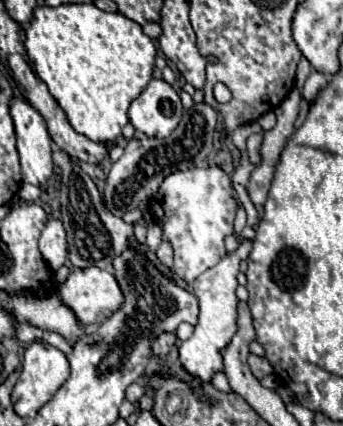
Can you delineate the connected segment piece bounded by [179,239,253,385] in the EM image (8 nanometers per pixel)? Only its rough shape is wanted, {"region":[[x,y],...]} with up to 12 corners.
{"region":[[241,239],[193,283],[199,321],[179,363],[203,385],[223,371],[237,333]]}

